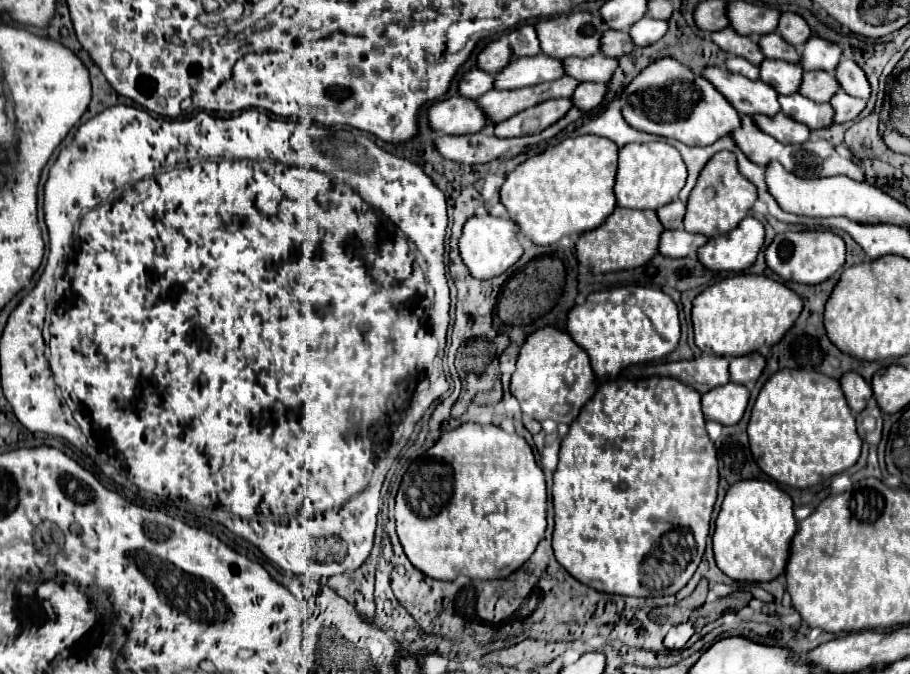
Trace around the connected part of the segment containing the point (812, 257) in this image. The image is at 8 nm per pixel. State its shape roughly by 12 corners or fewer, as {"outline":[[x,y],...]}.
{"outline":[[832,230],[776,234],[764,252],[782,278],[820,284],[844,266]]}

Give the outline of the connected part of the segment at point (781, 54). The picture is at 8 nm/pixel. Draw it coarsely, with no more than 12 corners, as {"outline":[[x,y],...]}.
{"outline":[[778,32],[762,36],[762,54],[770,60],[800,62],[800,52]]}

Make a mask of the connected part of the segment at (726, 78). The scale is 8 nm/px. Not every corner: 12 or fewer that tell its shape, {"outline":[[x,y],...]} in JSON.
{"outline":[[726,68],[702,74],[738,114],[780,112],[778,92]]}

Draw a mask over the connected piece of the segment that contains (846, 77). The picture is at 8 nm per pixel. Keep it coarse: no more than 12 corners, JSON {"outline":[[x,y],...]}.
{"outline":[[854,60],[836,68],[840,88],[854,98],[870,98],[870,82]]}

